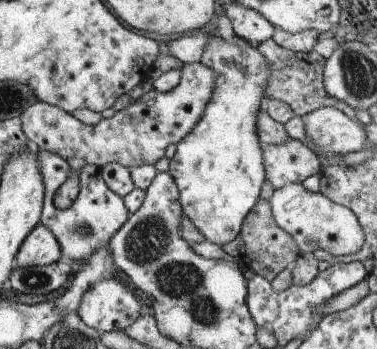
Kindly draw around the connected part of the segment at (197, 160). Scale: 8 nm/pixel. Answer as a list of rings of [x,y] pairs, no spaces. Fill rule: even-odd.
[[[207,36],[208,44],[202,52],[201,60],[216,76],[214,93],[206,104],[205,114],[189,135],[180,143],[174,156],[170,159],[169,173],[174,177],[181,193],[181,204],[185,215],[198,228],[198,232],[206,241],[222,246],[234,240],[240,234],[242,220],[253,210],[264,184],[264,162],[262,150],[256,136],[256,114],[260,110],[260,100],[264,96],[264,88],[269,87],[270,62],[262,56],[256,45],[249,44],[241,37],[235,36],[227,40],[220,36]]]

